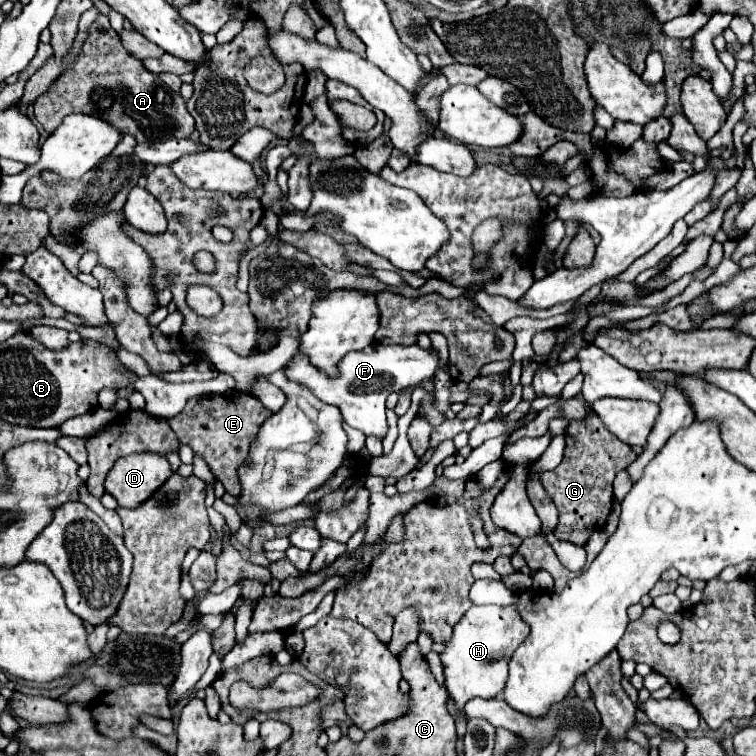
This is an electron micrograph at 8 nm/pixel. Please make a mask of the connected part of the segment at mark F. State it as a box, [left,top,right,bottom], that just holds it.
[284,343,438,437]

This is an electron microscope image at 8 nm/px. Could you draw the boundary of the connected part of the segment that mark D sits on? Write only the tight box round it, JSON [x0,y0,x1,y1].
[106,453,172,507]

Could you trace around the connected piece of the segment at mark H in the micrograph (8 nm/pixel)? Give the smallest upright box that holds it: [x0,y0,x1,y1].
[440,605,530,713]

